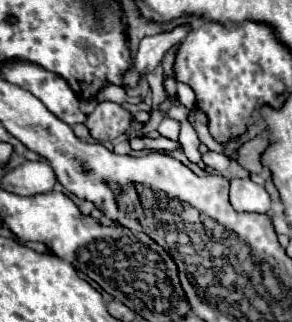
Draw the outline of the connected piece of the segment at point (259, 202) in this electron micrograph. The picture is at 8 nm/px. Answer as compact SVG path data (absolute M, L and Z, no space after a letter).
M249 177L245 179L231 179L229 201L235 211L239 213L267 213L271 209L271 197L267 191L253 183Z

